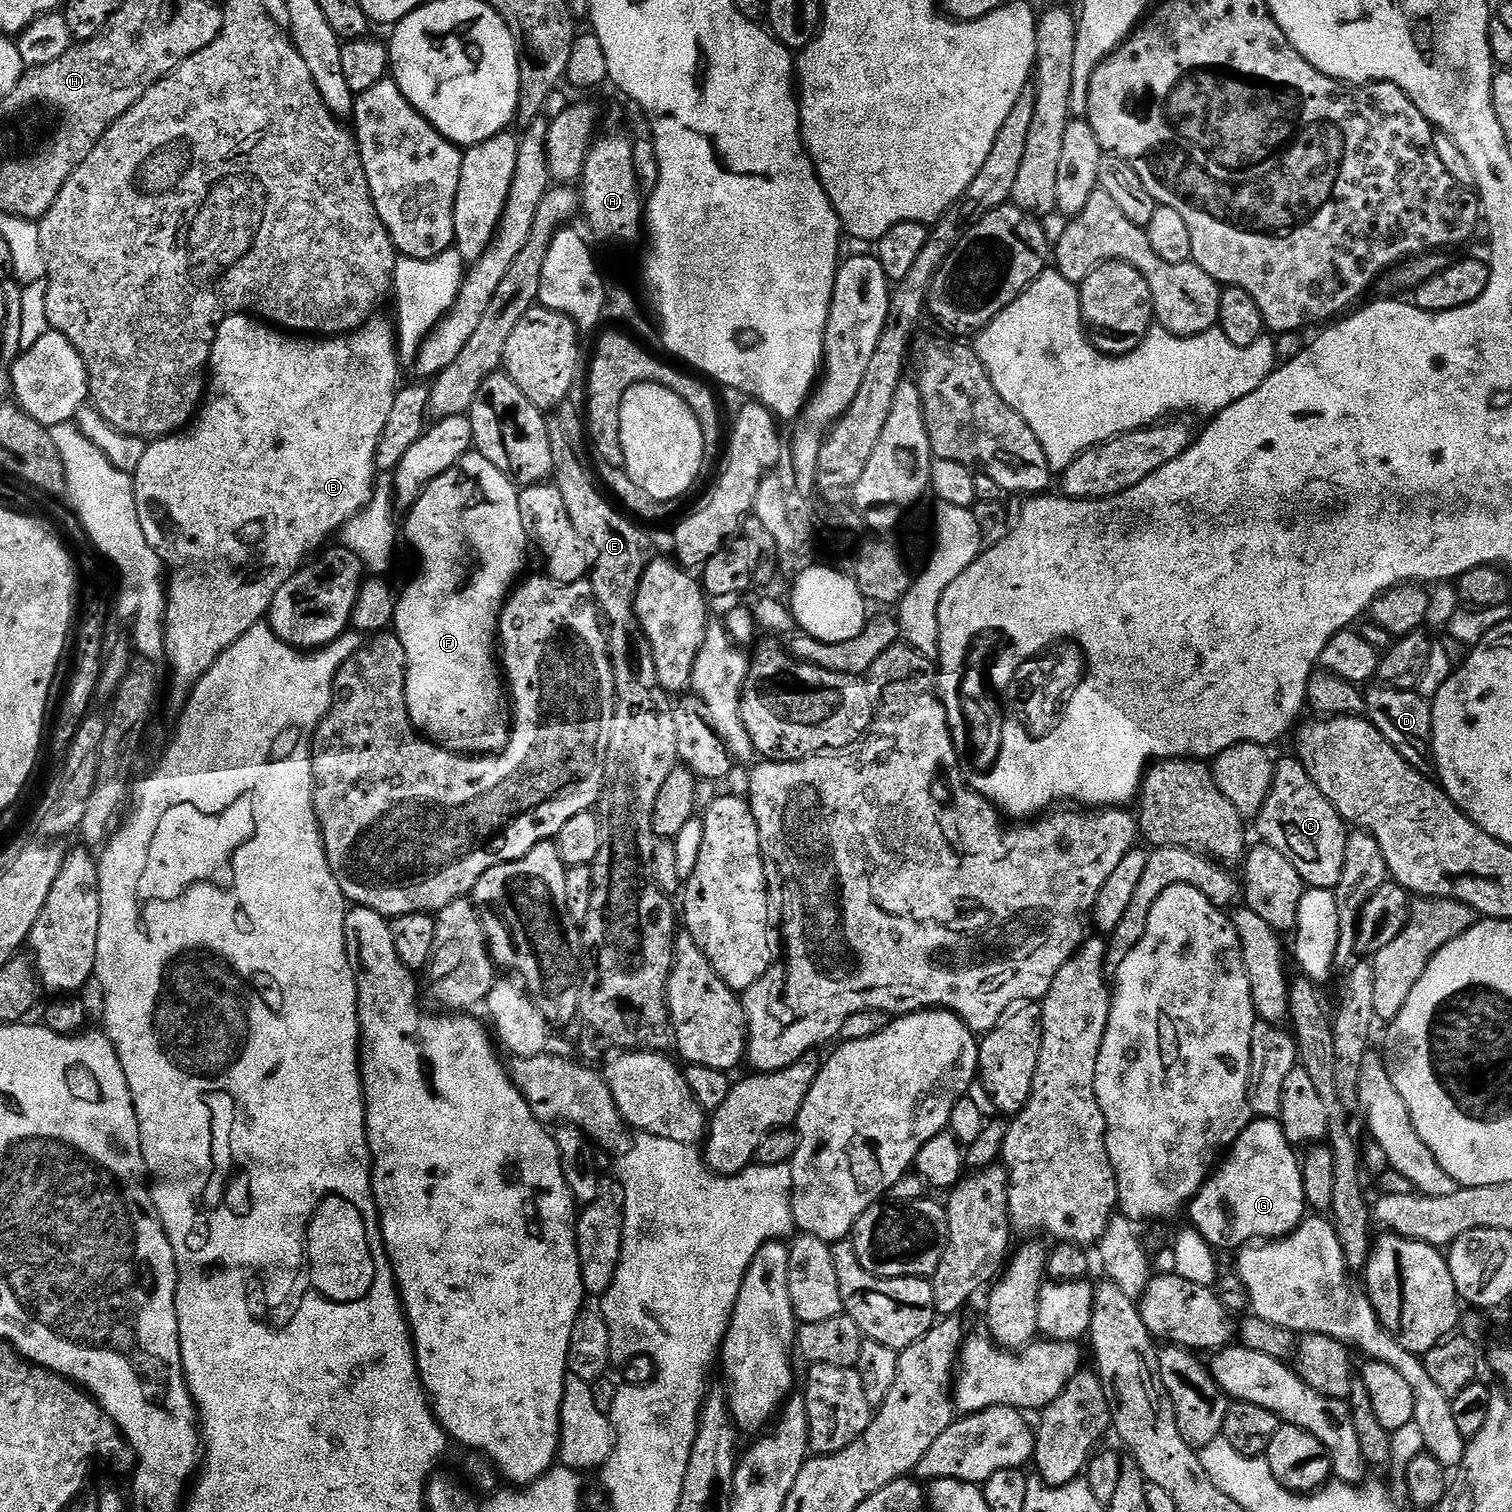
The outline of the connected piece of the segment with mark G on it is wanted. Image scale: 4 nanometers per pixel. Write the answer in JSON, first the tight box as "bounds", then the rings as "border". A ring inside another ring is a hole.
{"bounds":[1190,1118,1305,1250],"border":[[[1276,1118],[1253,1119],[1238,1134],[1218,1167],[1190,1202],[1191,1227],[1213,1249],[1239,1250],[1253,1242],[1288,1236],[1305,1219],[1300,1164],[1292,1161],[1290,1145]]]}

